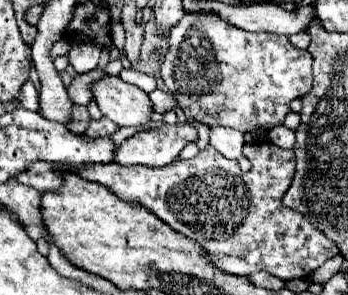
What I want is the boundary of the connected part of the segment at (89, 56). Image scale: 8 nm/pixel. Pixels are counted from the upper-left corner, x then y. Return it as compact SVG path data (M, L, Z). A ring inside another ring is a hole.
M83 42L83 44L75 44L71 48L69 60L71 60L71 66L75 68L77 74L85 74L85 72L97 68L99 54L101 54L101 48L97 44Z

